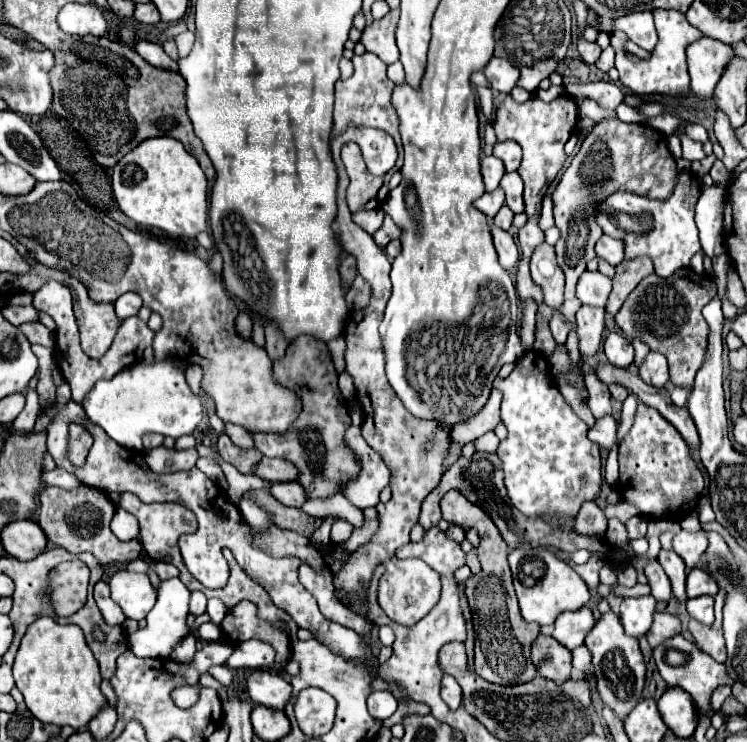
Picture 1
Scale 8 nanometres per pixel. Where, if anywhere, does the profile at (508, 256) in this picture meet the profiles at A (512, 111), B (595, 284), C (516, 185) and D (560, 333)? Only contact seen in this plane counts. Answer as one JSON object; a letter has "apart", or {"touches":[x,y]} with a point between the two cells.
{"A":{"touches":[518,258]},"B":"apart","C":"apart","D":"apart"}

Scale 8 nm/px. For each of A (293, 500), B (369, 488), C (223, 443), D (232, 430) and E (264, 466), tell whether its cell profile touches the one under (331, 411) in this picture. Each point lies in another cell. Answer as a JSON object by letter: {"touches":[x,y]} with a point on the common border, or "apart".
{"A":{"touches":[303,488]},"B":{"touches":[354,457]},"C":{"touches":[259,451]},"D":{"touches":[252,439]},"E":{"touches":[288,461]}}

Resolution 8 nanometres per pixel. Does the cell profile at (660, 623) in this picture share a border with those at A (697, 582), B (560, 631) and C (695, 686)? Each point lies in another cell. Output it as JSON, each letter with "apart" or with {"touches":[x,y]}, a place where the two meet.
{"A":"apart","B":"apart","C":{"touches":[666,640]}}

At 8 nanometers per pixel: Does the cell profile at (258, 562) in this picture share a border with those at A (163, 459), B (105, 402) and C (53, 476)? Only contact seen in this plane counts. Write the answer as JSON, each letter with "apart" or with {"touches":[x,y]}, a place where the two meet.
{"A":{"touches":[162,473]},"B":{"touches":[106,432]},"C":{"touches":[71,473]}}

